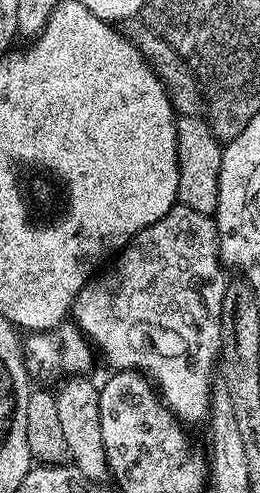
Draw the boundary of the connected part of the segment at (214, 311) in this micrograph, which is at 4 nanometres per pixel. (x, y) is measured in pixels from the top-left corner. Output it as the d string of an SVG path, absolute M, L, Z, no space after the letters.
M177 202L165 216L158 218L158 222L146 226L137 236L133 236L123 251L121 251L103 271L93 275L92 279L84 285L83 290L76 295L76 300L72 303L70 316L80 331L83 332L94 345L95 351L99 353L99 355L101 352L110 363L116 364L112 366L120 370L146 370L146 375L149 381L154 385L160 399L163 400L165 408L167 408L177 420L189 422L188 420L202 419L203 421L210 412L208 399L212 396L214 365L217 363L220 354L220 315L222 314L223 294L226 285L226 277L224 278L223 271L225 272L220 262L220 236L216 232L215 219L206 214L198 214L198 210L190 210L190 206Z

